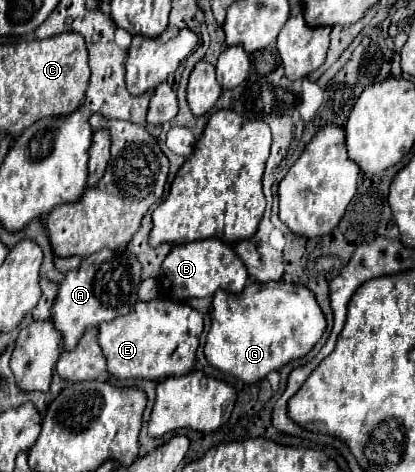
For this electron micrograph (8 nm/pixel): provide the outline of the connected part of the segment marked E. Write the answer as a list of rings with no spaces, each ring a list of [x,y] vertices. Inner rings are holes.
[[[169,299],[139,301],[129,315],[115,317],[99,327],[99,345],[107,357],[107,369],[117,379],[161,381],[171,375],[185,375],[195,365],[195,351],[203,333],[203,315],[189,305]]]

